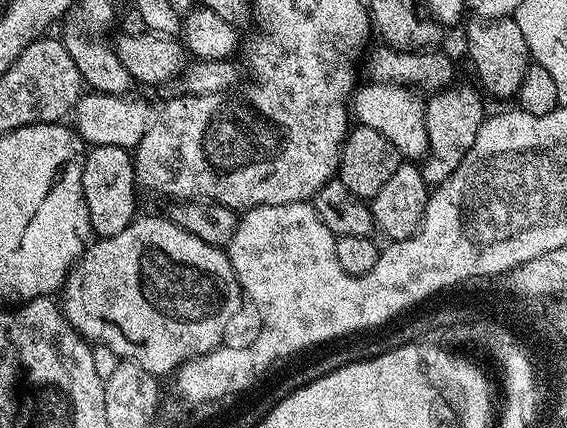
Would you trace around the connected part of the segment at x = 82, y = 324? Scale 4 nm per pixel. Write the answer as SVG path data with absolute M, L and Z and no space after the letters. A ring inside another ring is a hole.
M138 215L127 226L127 230L119 230L119 234L114 236L102 236L94 239L86 248L84 254L77 259L76 264L69 272L64 284L59 289L59 305L61 314L65 320L77 331L85 341L90 345L99 345L109 347L120 357L122 361L133 361L149 372L151 375L164 378L165 375L176 373L182 364L193 360L196 356L206 356L209 352L214 352L217 348L222 347L225 331L229 328L229 323L237 316L237 311L241 308L243 301L243 289L241 283L237 280L235 270L229 261L229 254L225 248L216 248L203 238L197 238L187 230L183 230L175 221L161 216L144 216Z

